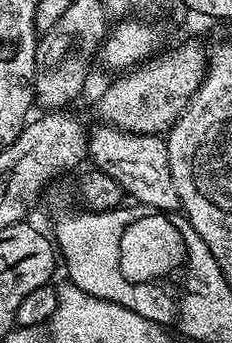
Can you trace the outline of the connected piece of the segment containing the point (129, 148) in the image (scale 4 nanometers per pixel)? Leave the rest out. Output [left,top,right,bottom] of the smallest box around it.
[88,124,181,212]

